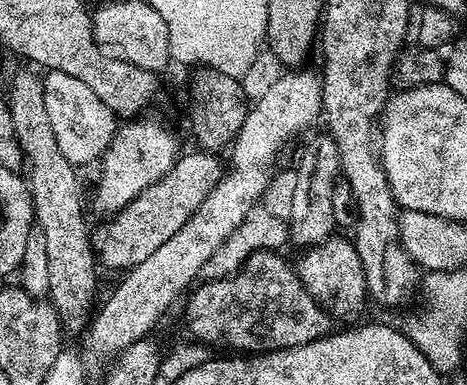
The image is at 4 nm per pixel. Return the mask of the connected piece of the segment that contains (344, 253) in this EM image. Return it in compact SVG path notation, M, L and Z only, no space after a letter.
M331 236L320 244L305 247L299 253L302 255L296 261L296 269L306 291L317 300L331 319L338 321L339 318L342 324L354 324L361 319L358 317L366 306L366 298L368 299L366 277L353 241L349 237L338 237Z

